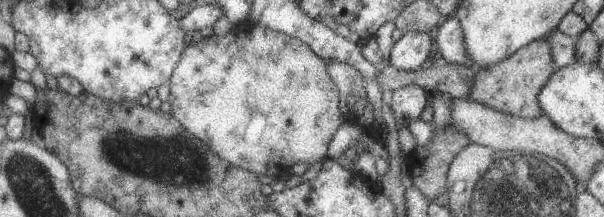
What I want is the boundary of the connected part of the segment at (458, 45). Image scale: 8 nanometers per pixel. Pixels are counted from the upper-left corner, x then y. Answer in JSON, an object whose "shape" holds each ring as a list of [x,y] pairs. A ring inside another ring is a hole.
{"shape":[[[451,16],[438,28],[436,32],[436,44],[442,57],[448,63],[459,66],[472,67],[468,58],[468,52],[464,48],[464,36],[460,22],[456,16]]]}

